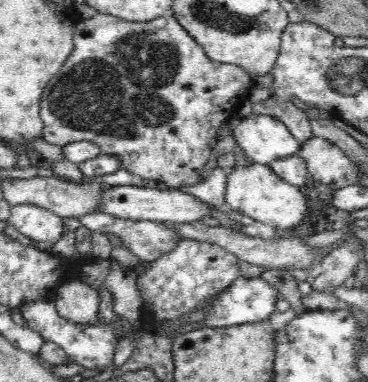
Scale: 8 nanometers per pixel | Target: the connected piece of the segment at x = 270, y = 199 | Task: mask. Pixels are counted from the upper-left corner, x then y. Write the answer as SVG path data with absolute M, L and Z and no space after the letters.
M253 163L249 166L238 166L228 174L226 182L225 207L227 210L245 214L254 221L268 224L274 229L302 229L300 222L304 222L308 204L306 192L301 187L288 184L282 180L266 164Z

